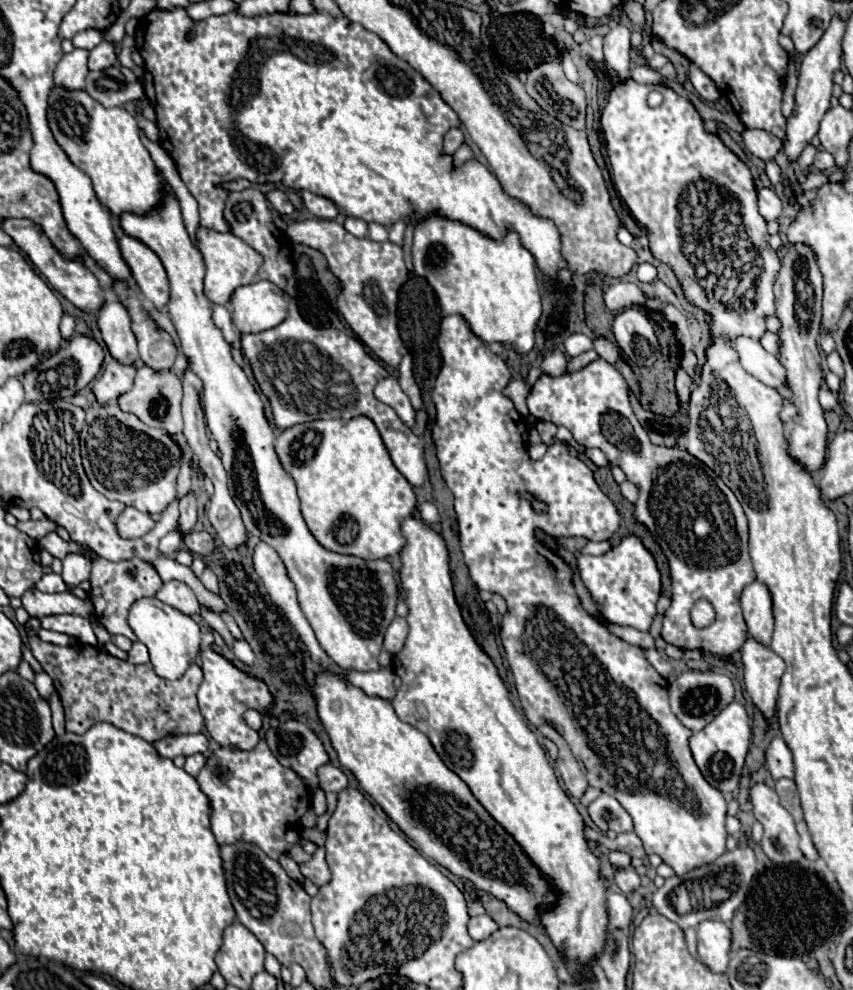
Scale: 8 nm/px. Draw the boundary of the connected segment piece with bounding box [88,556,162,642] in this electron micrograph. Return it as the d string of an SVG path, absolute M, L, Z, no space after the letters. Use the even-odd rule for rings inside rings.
M94 558L92 562L92 576L90 576L90 592L88 596L92 598L94 604L94 614L100 620L100 624L110 632L110 634L122 634L126 638L130 638L132 642L136 642L134 632L130 630L126 618L128 618L128 610L132 606L132 602L136 598L148 598L154 596L156 590L160 590L162 580L156 572L156 568L142 560L142 558L130 558L130 560L120 560L120 562L110 562L104 558Z

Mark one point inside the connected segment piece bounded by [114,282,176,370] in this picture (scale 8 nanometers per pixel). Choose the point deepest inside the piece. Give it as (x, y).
(156, 348)

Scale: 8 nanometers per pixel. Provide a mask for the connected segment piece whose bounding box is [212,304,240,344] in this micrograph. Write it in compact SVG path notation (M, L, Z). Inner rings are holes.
M212 304L212 318L214 318L214 324L222 330L222 334L224 334L226 340L230 340L234 344L240 338L240 332L236 330L236 326L232 322L232 314L230 314L228 308Z

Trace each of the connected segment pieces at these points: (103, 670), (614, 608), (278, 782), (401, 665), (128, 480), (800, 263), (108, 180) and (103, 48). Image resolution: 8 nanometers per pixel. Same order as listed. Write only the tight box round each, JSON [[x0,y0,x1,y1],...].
[[28,618,204,742],[578,536,660,630],[196,740,308,860],[392,516,608,966],[80,404,180,514],[774,244,826,476],[48,88,166,216],[88,42,116,70]]

